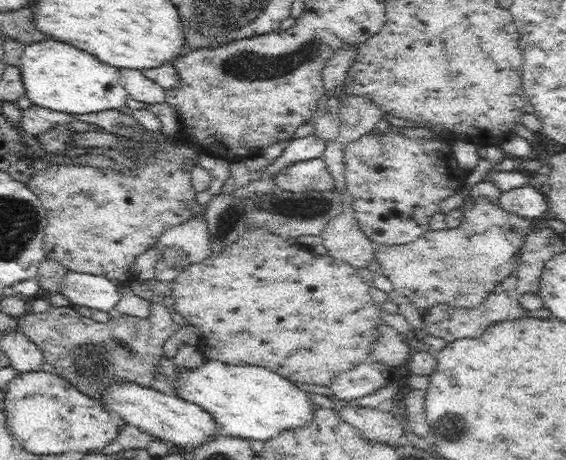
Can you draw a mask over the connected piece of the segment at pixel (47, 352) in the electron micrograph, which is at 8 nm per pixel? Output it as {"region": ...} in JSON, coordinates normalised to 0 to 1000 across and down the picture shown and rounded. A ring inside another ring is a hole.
{"region":[[[277,650],[269,654],[265,683],[253,693],[216,685],[177,702],[145,687],[127,665],[92,665],[74,680],[49,676],[30,693],[30,713],[67,750],[80,785],[99,802],[99,813],[127,835],[138,835],[140,848],[155,852],[191,896],[198,893],[178,870],[180,846],[216,824],[267,841],[272,813],[283,811],[290,746],[320,715],[304,696],[304,676]]]}

